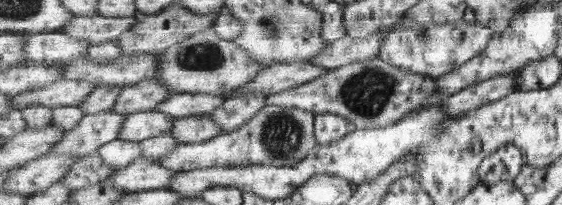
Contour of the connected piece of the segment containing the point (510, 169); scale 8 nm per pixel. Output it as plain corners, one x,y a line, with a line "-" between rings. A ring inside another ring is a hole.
508,144
486,157
479,167
481,181
496,185
501,181
515,181
525,166
524,153
513,144

